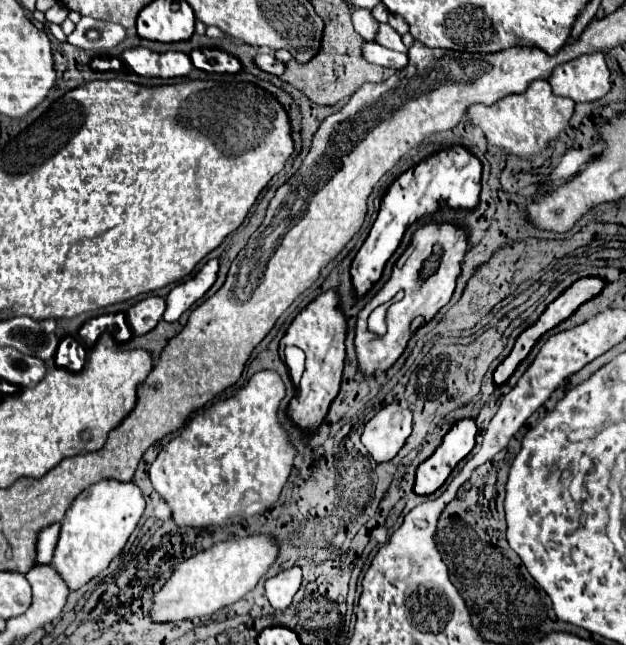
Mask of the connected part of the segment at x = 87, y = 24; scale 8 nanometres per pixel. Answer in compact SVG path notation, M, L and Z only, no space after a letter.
M81 17L67 41L79 49L111 49L125 39L125 29L111 21Z

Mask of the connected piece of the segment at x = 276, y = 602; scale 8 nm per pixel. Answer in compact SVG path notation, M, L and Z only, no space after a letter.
M299 567L283 569L275 577L269 577L265 581L265 595L271 603L271 607L273 609L287 609L293 601L293 595L301 587L301 581L303 581L303 575L301 575Z

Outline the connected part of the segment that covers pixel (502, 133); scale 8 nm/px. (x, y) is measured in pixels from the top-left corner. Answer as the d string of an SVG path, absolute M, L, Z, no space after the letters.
M533 81L523 93L519 95L507 95L499 99L493 105L471 105L469 115L471 123L481 127L489 145L501 147L507 153L519 155L519 157L531 157L547 147L549 141L553 141L569 123L573 115L575 103L571 99L553 97L549 81Z

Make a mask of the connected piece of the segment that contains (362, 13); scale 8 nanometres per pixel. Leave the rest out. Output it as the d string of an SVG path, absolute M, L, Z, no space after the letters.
M353 9L351 21L353 21L355 31L357 31L365 41L373 41L373 39L375 39L375 31L377 31L377 27L379 27L379 21L371 15L369 9Z

